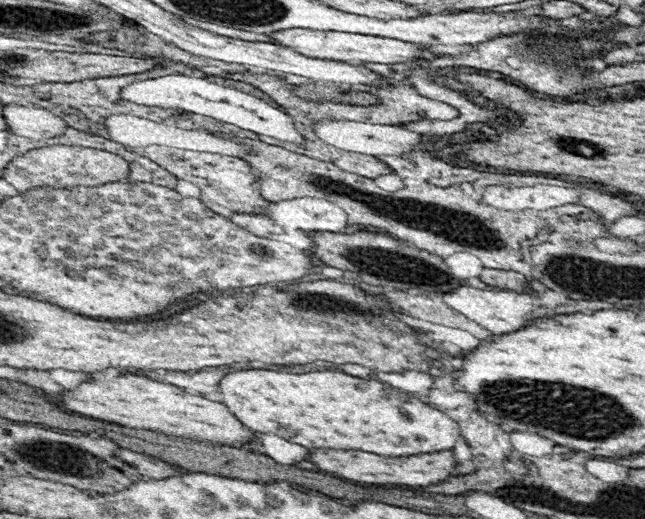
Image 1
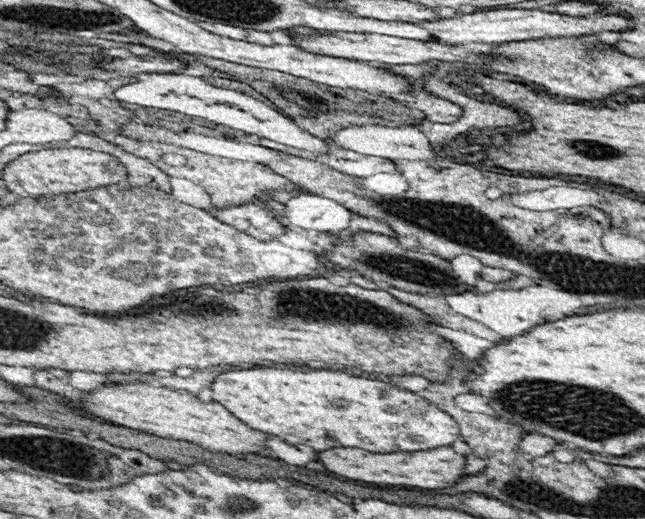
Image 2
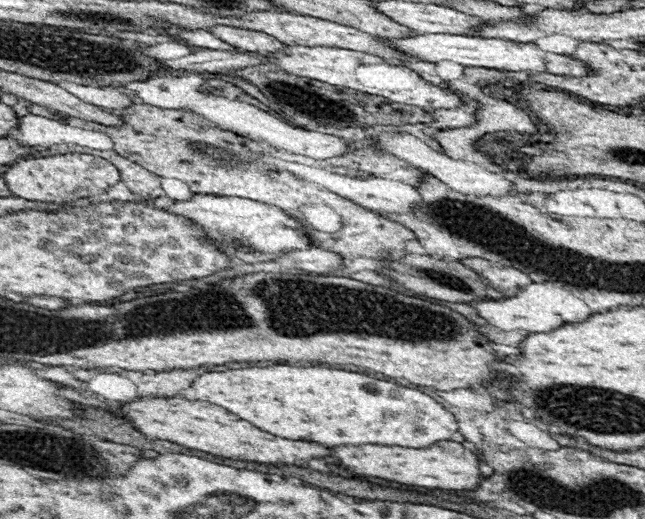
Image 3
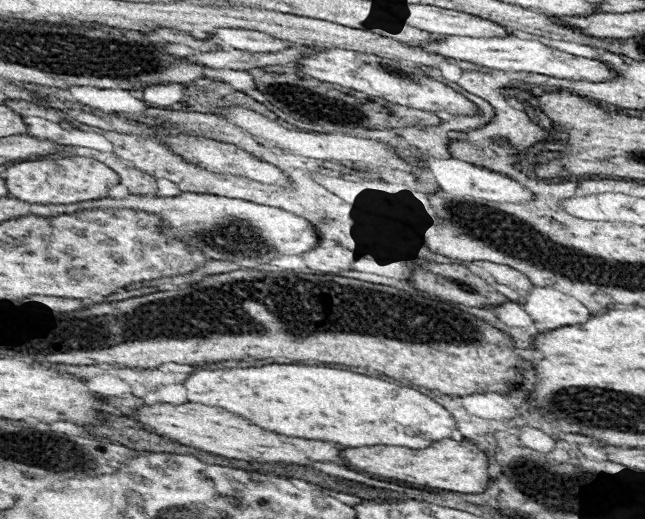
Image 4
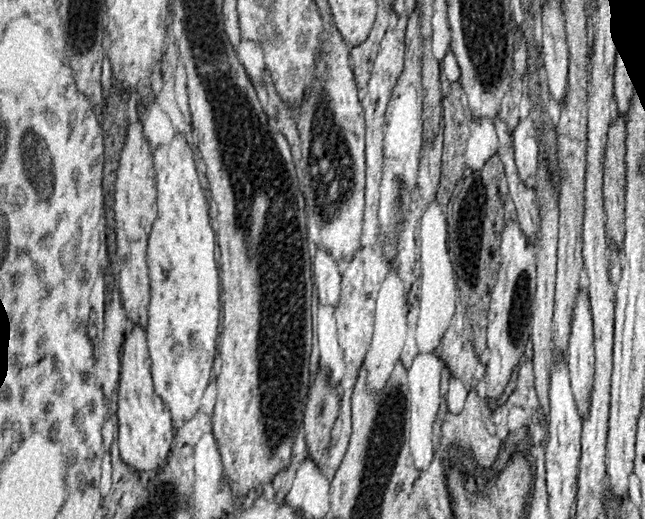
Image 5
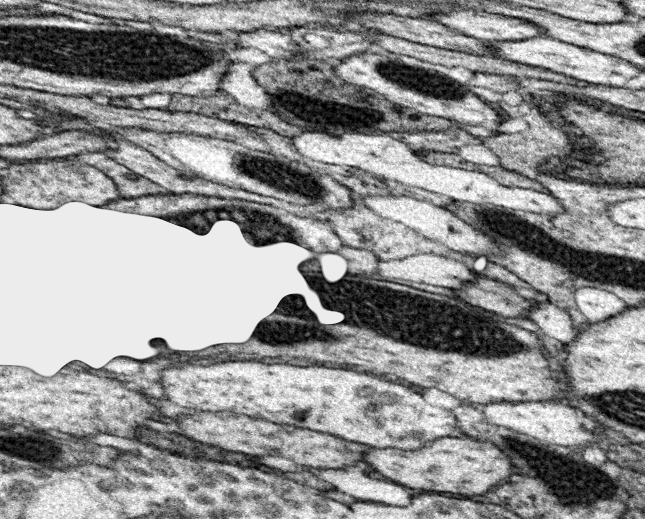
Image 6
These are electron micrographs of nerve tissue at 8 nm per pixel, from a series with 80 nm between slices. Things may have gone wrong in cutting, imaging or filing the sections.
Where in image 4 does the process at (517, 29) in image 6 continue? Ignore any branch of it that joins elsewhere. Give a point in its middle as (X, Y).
(437, 21)

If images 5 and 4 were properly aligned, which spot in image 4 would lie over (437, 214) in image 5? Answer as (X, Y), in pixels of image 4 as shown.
(299, 138)

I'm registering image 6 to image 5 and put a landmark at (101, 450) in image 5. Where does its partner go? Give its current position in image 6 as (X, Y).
(468, 513)

